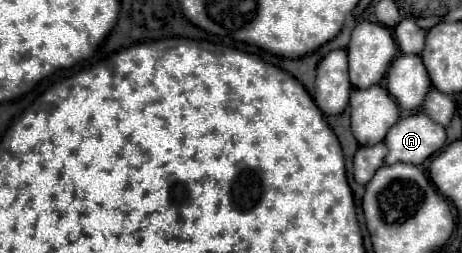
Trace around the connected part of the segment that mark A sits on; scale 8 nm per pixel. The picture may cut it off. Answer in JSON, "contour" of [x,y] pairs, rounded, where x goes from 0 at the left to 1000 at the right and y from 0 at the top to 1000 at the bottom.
{"contour":[[[903,443],[846,498],[833,569],[842,585],[833,648],[911,648],[963,569],[963,506]]]}

